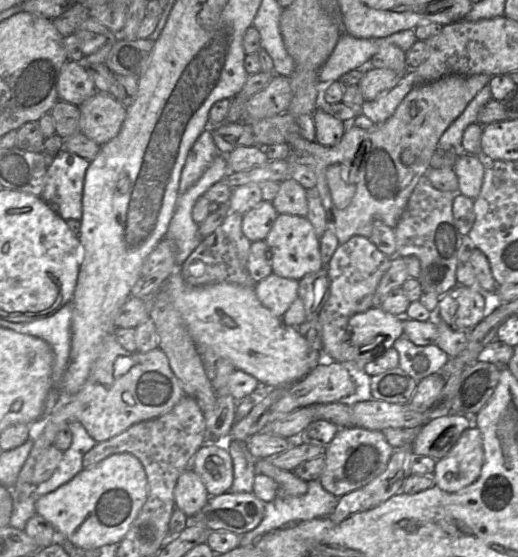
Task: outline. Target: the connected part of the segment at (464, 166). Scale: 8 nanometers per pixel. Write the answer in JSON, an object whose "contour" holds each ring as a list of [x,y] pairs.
{"contour":[[[460,152],[454,164],[458,178],[459,193],[476,199],[481,191],[486,168],[486,160],[482,155]]]}

